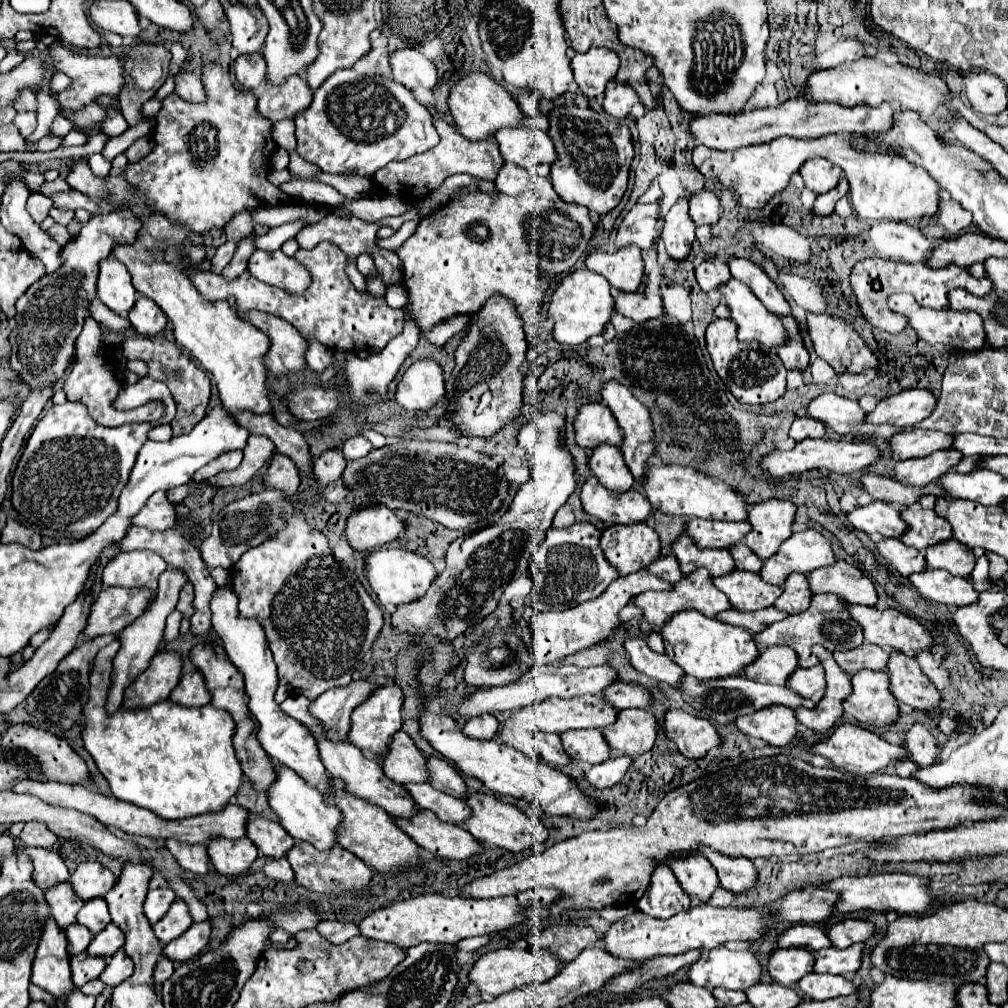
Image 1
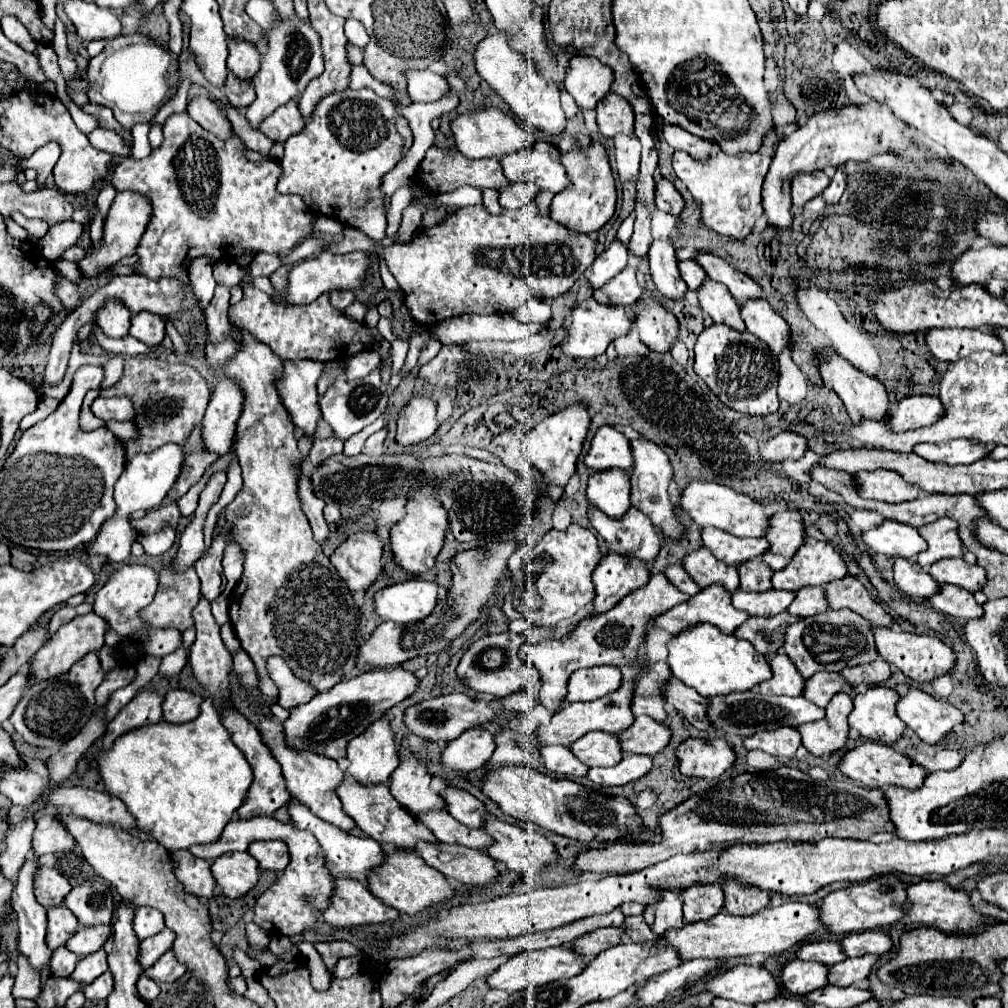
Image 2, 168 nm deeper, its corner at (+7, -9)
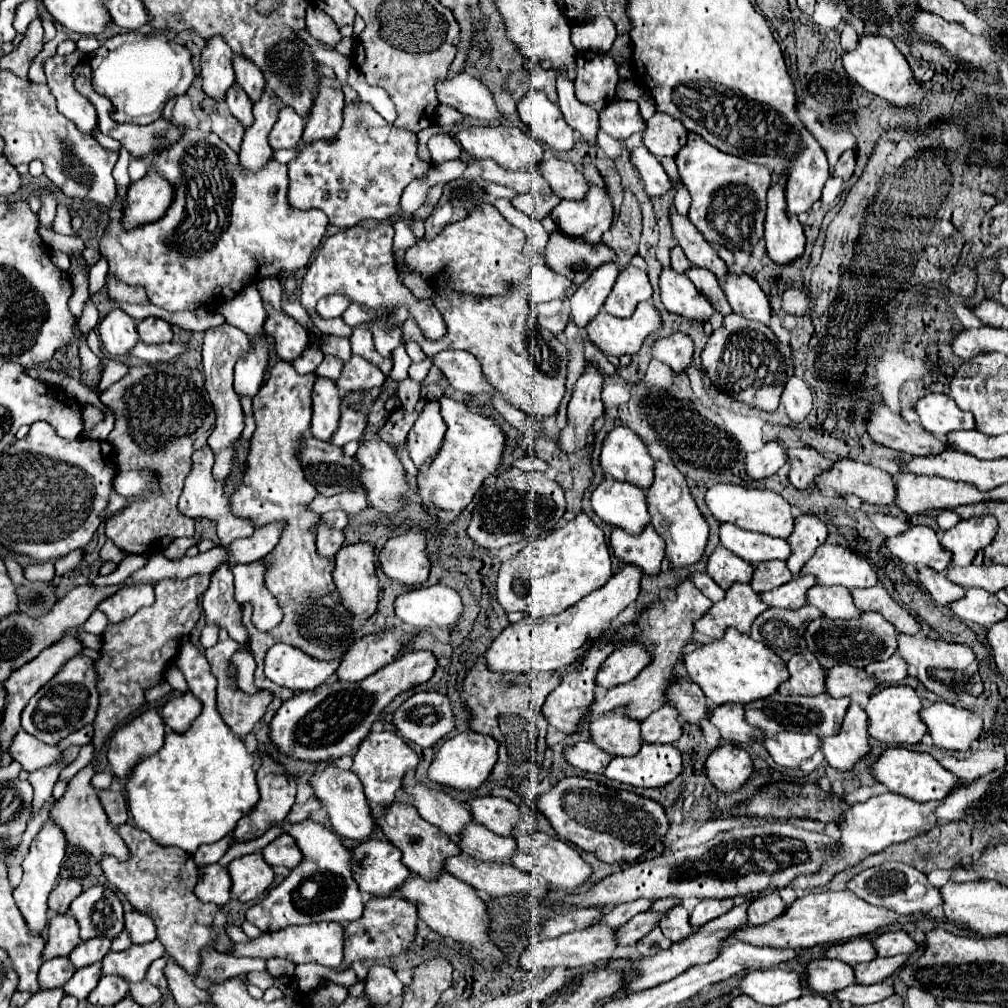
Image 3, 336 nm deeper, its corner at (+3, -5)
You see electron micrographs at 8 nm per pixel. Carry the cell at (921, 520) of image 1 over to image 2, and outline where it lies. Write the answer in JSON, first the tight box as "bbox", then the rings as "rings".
{"bbox":[918,518,962,566],"rings":[[[940,518],[934,524],[922,526],[920,536],[926,538],[928,550],[918,556],[920,566],[930,566],[942,558],[962,558],[962,538],[958,536],[958,522],[952,518]]]}

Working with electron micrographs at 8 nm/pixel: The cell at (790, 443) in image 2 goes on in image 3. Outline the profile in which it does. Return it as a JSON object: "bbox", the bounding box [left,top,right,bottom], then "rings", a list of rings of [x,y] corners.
{"bbox":[746,440,786,480],"rings":[[[770,440],[758,452],[746,456],[746,472],[756,480],[776,474],[784,464],[786,464],[786,448],[778,440]]]}

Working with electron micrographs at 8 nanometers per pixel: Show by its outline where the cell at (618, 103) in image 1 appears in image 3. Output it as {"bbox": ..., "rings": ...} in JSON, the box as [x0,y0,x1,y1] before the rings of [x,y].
{"bbox":[600,100,646,140],"rings":[[[614,100],[600,110],[600,128],[616,140],[626,140],[630,134],[644,130],[646,122],[642,120],[636,102]]]}

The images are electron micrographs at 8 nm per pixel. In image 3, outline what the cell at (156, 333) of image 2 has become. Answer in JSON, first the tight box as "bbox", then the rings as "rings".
{"bbox":[138,316,172,344],"rings":[[[148,316],[138,324],[138,334],[146,344],[164,344],[172,342],[172,328],[166,320]]]}

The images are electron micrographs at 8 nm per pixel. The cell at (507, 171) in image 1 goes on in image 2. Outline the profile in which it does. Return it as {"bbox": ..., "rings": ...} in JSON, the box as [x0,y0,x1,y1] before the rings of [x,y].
{"bbox":[500,184,540,210],"rings":[[[512,184],[510,188],[500,192],[500,204],[502,208],[516,210],[526,206],[528,202],[534,202],[540,190],[528,190],[528,184]]]}

